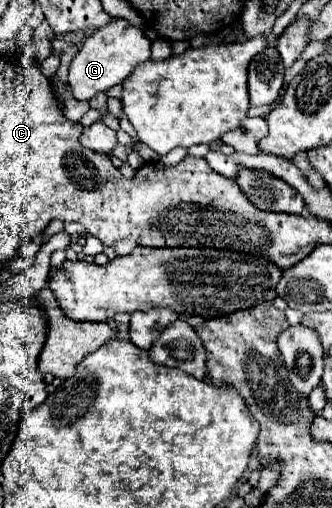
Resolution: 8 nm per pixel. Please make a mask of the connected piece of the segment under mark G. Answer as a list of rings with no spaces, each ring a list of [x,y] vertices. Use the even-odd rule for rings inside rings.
[[[116,18],[104,28],[98,28],[86,42],[80,46],[78,54],[72,58],[68,68],[68,86],[76,100],[90,100],[98,92],[106,92],[112,86],[124,82],[132,70],[150,58],[150,40],[144,32],[130,22]]]

